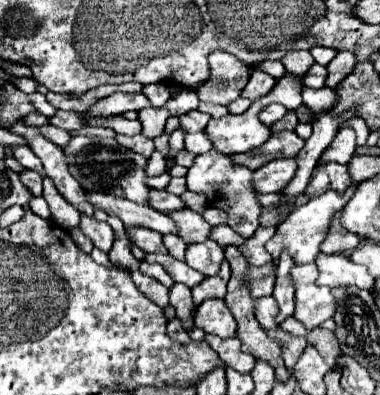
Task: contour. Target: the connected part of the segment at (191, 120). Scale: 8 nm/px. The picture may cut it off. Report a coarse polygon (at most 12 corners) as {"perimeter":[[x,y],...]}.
{"perimeter":[[199,110],[183,114],[181,128],[185,132],[205,130],[211,116]]}

